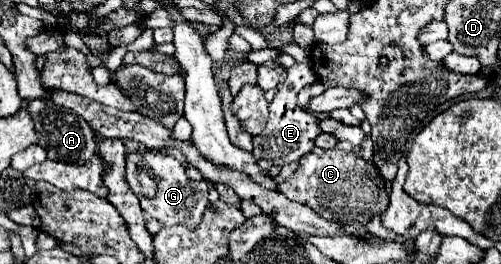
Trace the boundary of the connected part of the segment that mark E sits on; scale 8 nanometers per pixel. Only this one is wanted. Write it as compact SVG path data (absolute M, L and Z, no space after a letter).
M295 63L292 67L286 69L286 78L280 91L276 93L274 101L270 103L270 119L260 135L254 137L254 149L252 155L256 159L268 159L274 165L288 165L292 161L302 159L308 151L314 149L316 137L322 133L320 129L320 119L312 113L302 111L297 104L297 94L306 85L310 85L317 79L310 64Z

